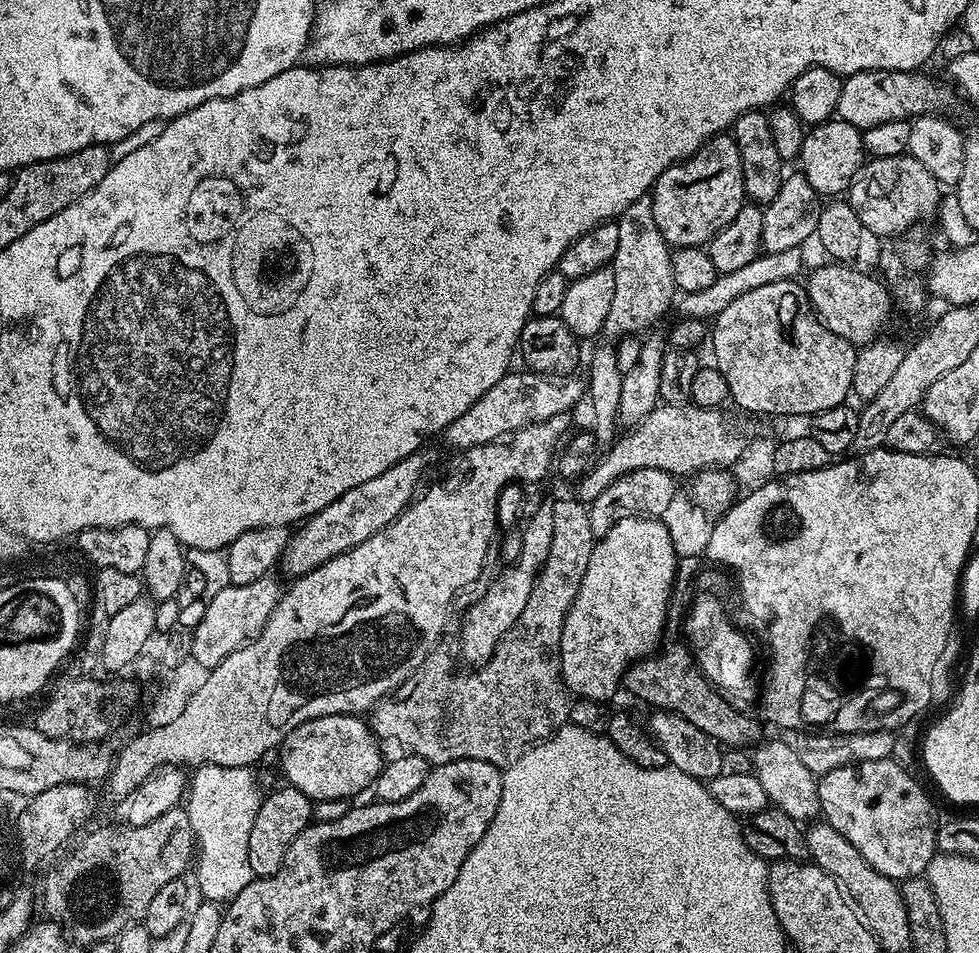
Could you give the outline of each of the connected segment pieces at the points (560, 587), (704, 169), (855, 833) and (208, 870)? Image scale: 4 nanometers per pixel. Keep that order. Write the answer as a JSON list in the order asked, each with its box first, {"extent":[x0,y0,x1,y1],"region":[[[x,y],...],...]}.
[{"extent":[370,499,594,766],"region":[[[553,499],[552,553],[540,569],[533,593],[530,594],[521,617],[501,638],[493,656],[475,670],[456,673],[440,672],[434,661],[428,660],[425,664],[423,661],[408,677],[408,681],[371,709],[370,727],[377,737],[385,741],[397,740],[404,747],[401,749],[407,750],[411,755],[422,757],[432,766],[455,760],[477,760],[507,766],[516,757],[521,756],[524,749],[531,748],[541,740],[547,740],[563,724],[569,723],[570,693],[564,687],[564,679],[560,673],[562,626],[578,594],[582,574],[586,574],[586,566],[590,564],[590,554],[594,547],[591,511],[579,499],[571,499]]]},{"extent":[650,134,746,249],"region":[[[728,134],[711,136],[694,155],[669,166],[652,185],[650,195],[654,222],[658,222],[668,245],[673,249],[707,246],[746,203],[742,158],[738,158],[736,141]]]},{"extent":[818,758,937,882],"region":[[[893,758],[886,760],[861,760],[855,766],[831,768],[818,780],[818,798],[823,819],[842,838],[846,838],[882,874],[891,880],[903,882],[912,877],[923,877],[928,871],[928,863],[937,855],[936,808],[928,797],[928,792],[908,773],[909,769]]]},{"extent":[186,764,262,880],"region":[[[201,764],[193,772],[195,774],[190,778],[186,807],[198,847],[194,876],[232,876],[232,880],[236,880],[236,872],[252,872],[249,836],[260,809],[262,791],[249,767]]]}]

